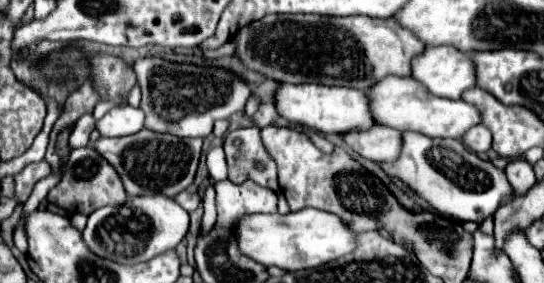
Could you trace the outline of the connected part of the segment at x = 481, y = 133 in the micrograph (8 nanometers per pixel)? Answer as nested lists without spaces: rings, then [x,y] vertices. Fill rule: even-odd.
[[[476,124],[462,136],[462,142],[468,150],[472,150],[476,154],[486,154],[492,144],[492,134],[484,124]]]

